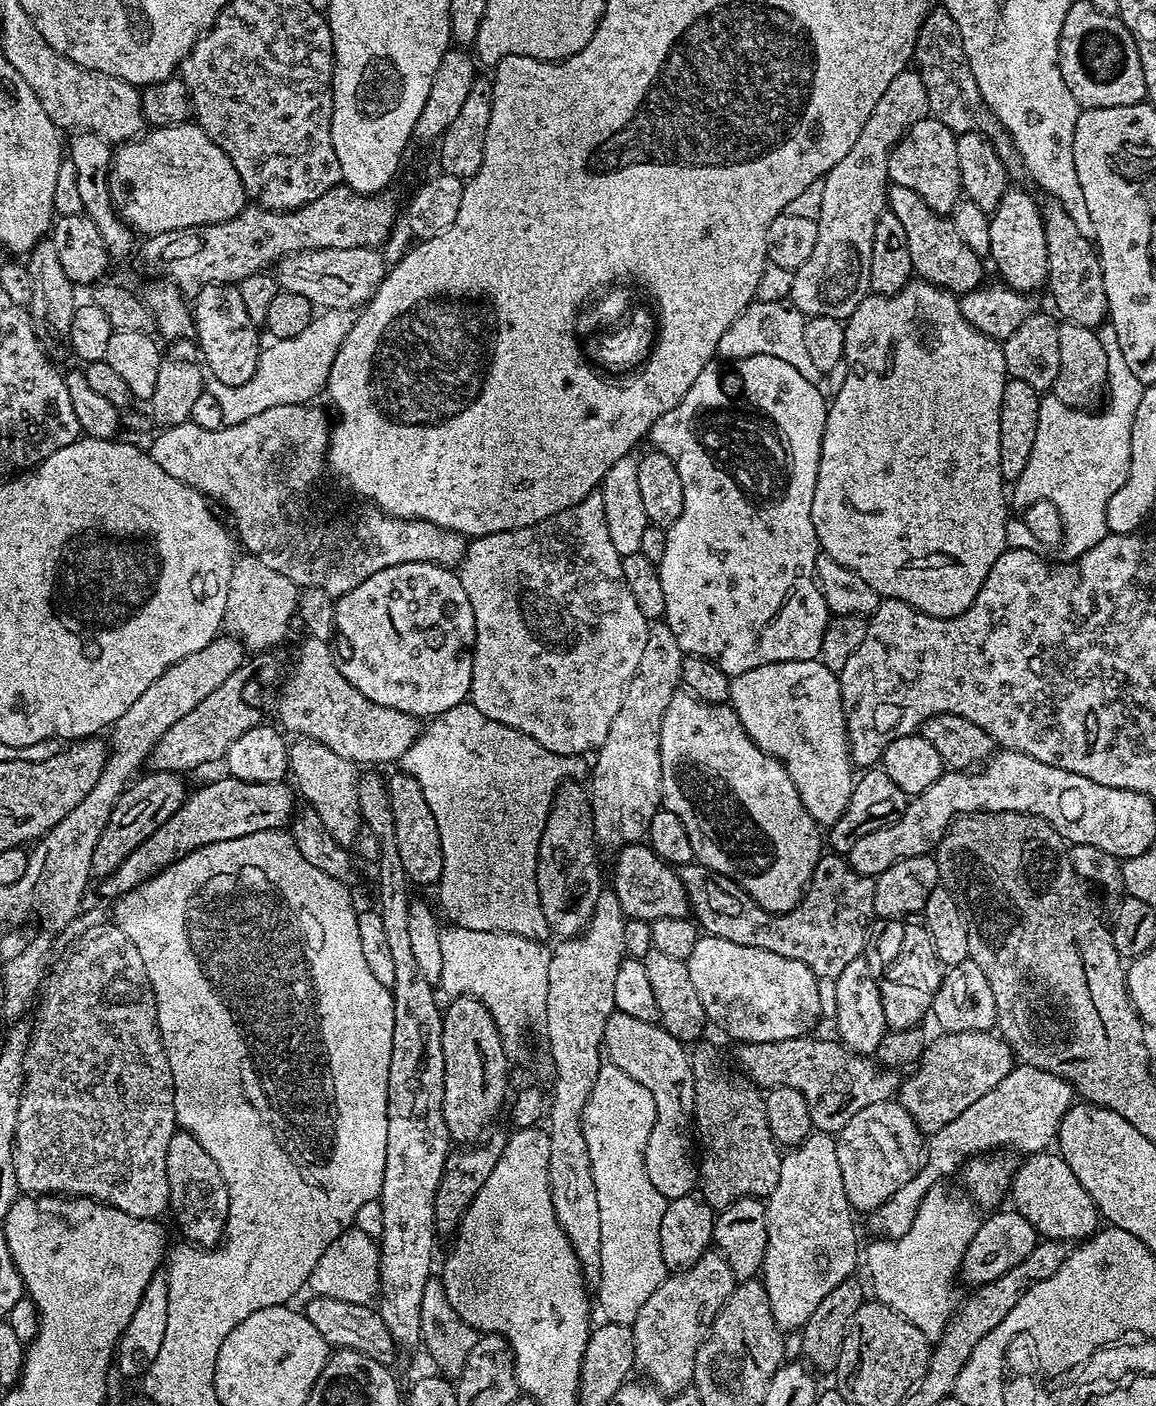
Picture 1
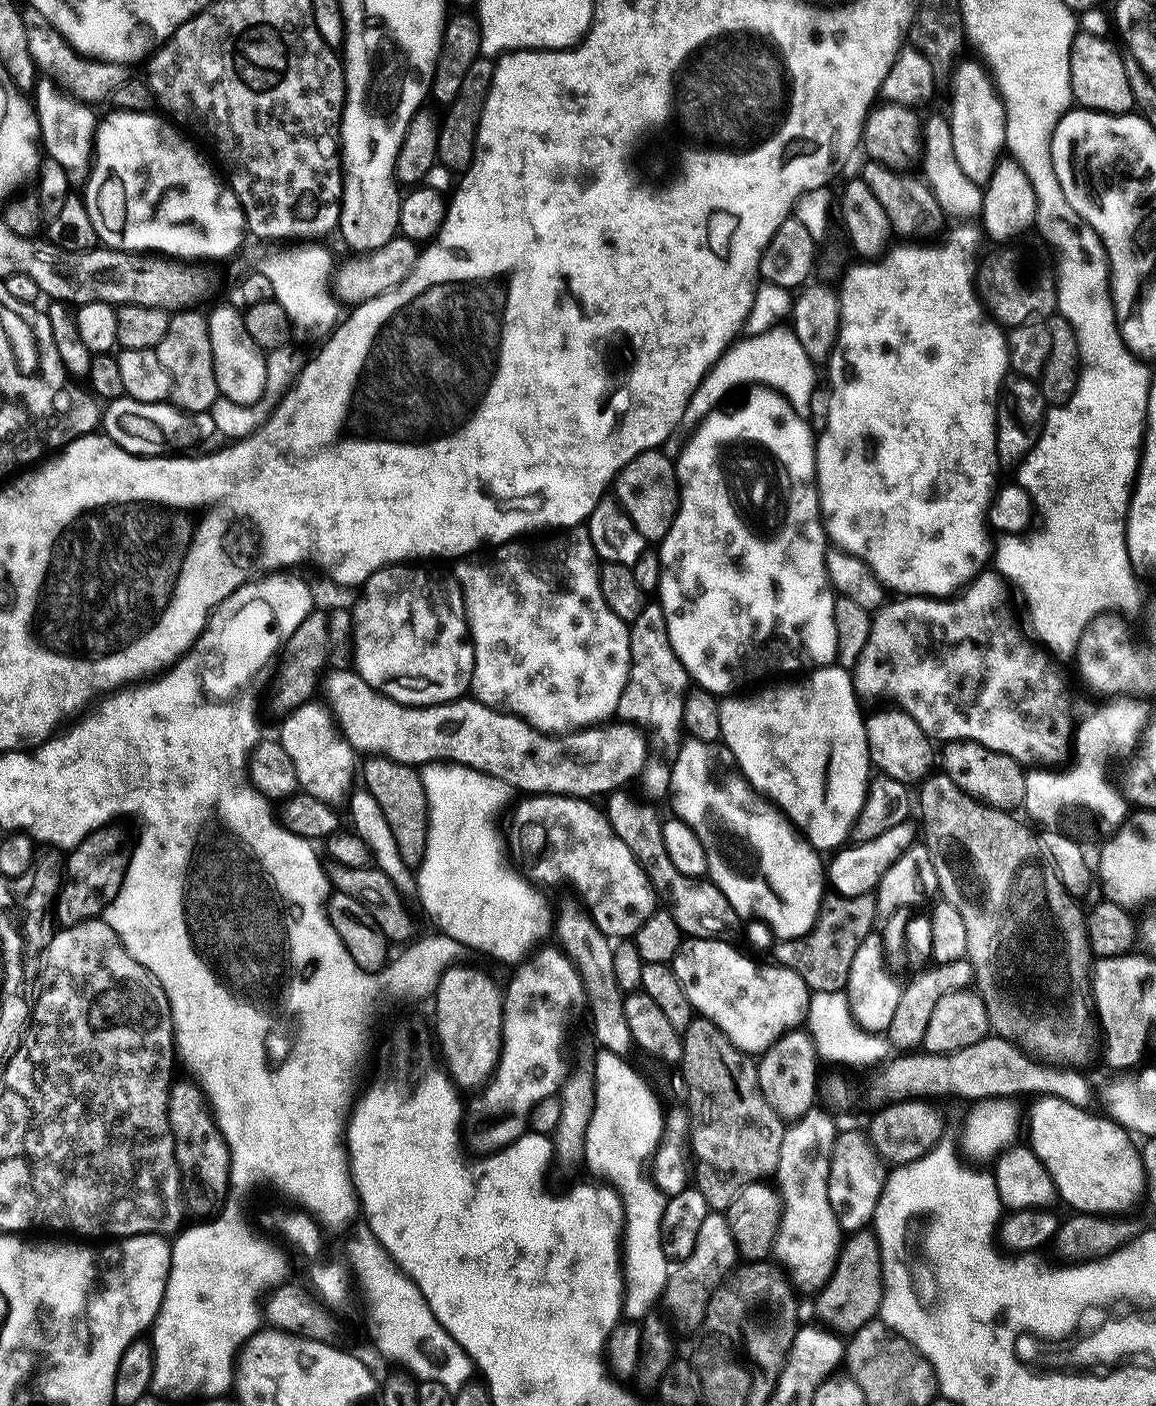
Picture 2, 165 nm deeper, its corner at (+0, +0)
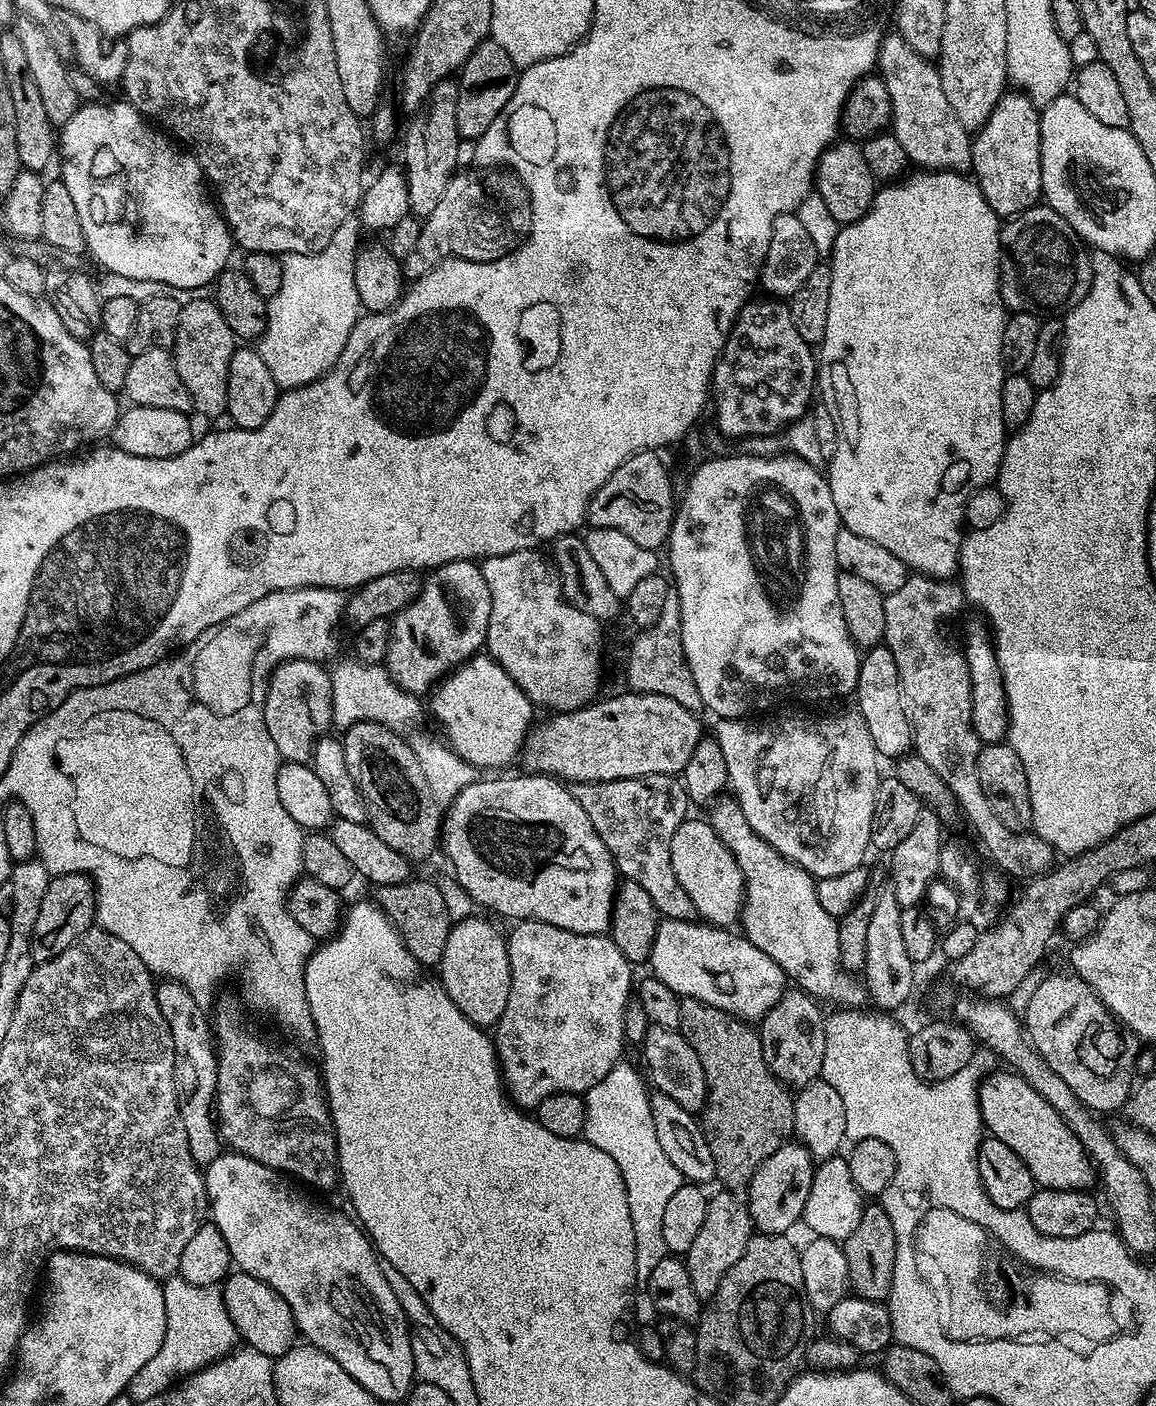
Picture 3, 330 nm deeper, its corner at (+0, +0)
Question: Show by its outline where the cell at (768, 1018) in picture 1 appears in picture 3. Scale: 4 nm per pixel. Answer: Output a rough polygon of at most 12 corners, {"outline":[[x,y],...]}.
{"outline":[[661,919],[651,975],[759,1022],[782,966],[739,931]]}

